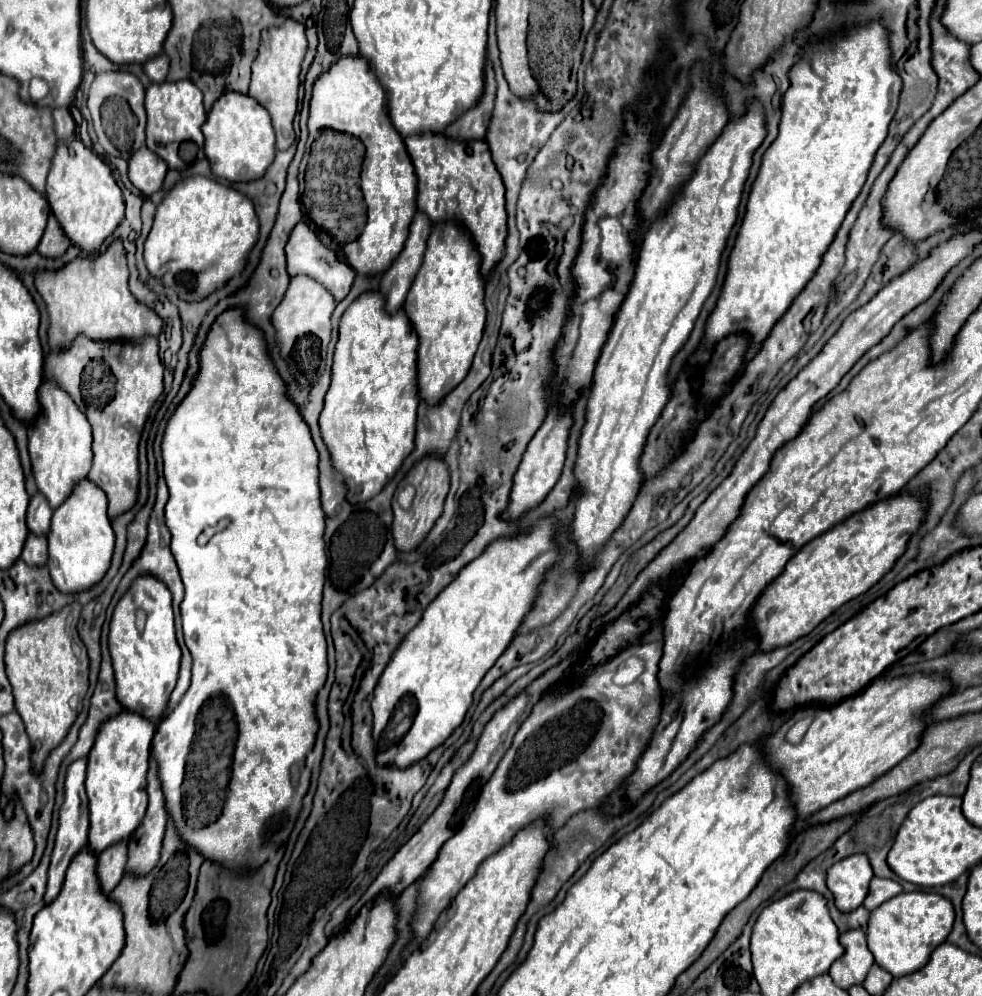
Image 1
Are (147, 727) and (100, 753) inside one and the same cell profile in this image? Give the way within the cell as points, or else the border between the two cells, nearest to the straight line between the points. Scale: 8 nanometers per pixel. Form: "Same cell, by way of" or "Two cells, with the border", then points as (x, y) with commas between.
Same cell, by way of (121, 728), (109, 732)

